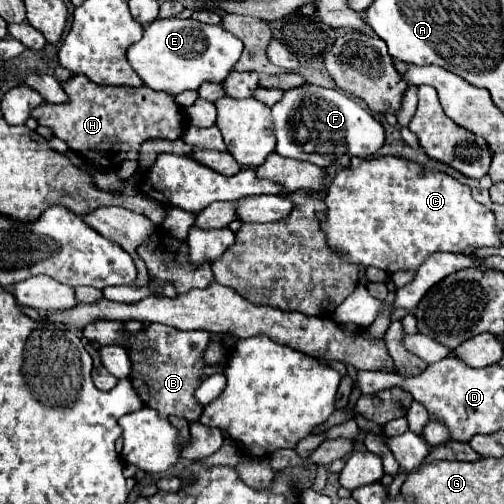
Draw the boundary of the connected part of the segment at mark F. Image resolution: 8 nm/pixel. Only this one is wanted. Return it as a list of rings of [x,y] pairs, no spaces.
[[[305,85],[285,91],[281,103],[271,107],[277,153],[301,161],[311,161],[323,169],[337,165],[347,167],[351,157],[371,157],[385,143],[383,125],[359,101],[339,89]]]

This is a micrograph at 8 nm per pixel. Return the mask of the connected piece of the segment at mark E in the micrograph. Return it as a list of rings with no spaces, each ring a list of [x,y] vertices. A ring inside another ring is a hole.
[[[155,19],[145,27],[143,39],[129,47],[127,59],[143,83],[155,91],[179,95],[187,89],[199,89],[201,83],[223,83],[241,57],[243,43],[221,25],[203,25],[195,19]]]

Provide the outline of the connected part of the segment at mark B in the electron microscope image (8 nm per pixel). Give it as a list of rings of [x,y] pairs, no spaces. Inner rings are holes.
[[[95,321],[93,325],[83,329],[83,335],[89,341],[99,345],[121,345],[127,349],[129,359],[133,363],[129,381],[137,391],[143,405],[155,409],[161,417],[183,417],[187,421],[197,421],[203,413],[203,405],[195,399],[195,389],[201,385],[203,375],[203,353],[209,345],[211,333],[207,331],[179,331],[175,327],[151,323],[137,331],[135,335],[125,331],[123,321]],[[149,357],[149,365],[147,359]],[[153,363],[153,365],[151,365]],[[149,373],[151,379],[145,379]]]

